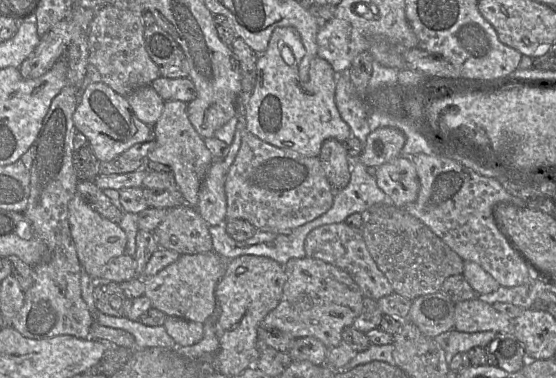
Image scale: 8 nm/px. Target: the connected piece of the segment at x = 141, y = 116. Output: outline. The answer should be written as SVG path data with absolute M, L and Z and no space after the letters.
M142 86L126 98L137 118L148 126L154 127L163 112L165 101L153 87Z

